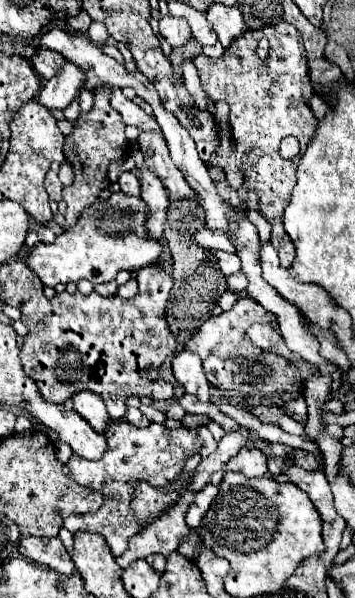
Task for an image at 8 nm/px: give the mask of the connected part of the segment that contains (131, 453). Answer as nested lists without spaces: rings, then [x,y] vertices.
[[[124,421],[112,423],[106,429],[106,439],[108,439],[108,449],[106,449],[102,459],[88,461],[88,459],[82,459],[80,455],[72,455],[68,459],[72,479],[84,487],[98,489],[104,495],[104,503],[96,513],[84,513],[84,515],[76,515],[76,517],[68,517],[64,521],[64,529],[68,529],[70,533],[86,529],[86,531],[96,531],[96,533],[104,535],[108,545],[110,545],[110,551],[118,557],[128,549],[128,541],[136,533],[140,533],[148,523],[152,523],[152,521],[156,521],[168,513],[164,509],[162,513],[146,519],[146,523],[142,525],[142,521],[130,509],[136,485],[140,481],[148,481],[156,489],[170,487],[170,483],[174,483],[178,479],[180,471],[184,469],[186,459],[190,459],[194,453],[200,453],[202,439],[200,439],[196,427],[180,425],[178,429],[168,431],[168,427],[164,427],[164,425],[150,423],[144,429],[136,429]]]

